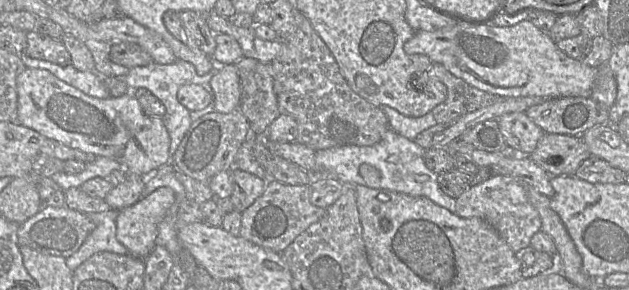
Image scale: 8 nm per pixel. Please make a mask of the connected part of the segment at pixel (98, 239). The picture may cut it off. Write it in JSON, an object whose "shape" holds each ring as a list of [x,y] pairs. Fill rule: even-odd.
{"shape":[[[119,210],[87,214],[94,222],[95,228],[88,235],[81,247],[65,259],[67,267],[74,271],[84,261],[99,252],[111,252],[128,255],[128,250],[116,238],[116,220]]]}

